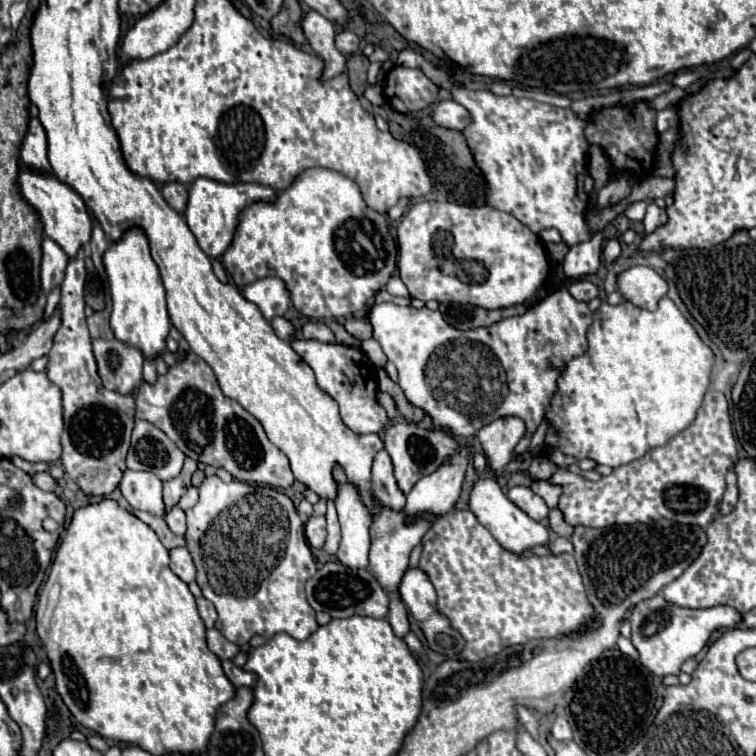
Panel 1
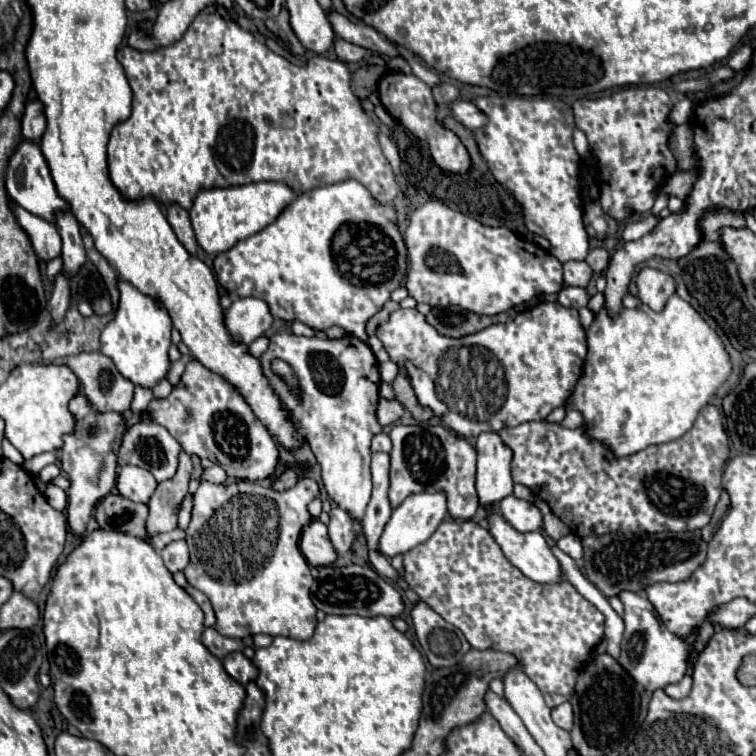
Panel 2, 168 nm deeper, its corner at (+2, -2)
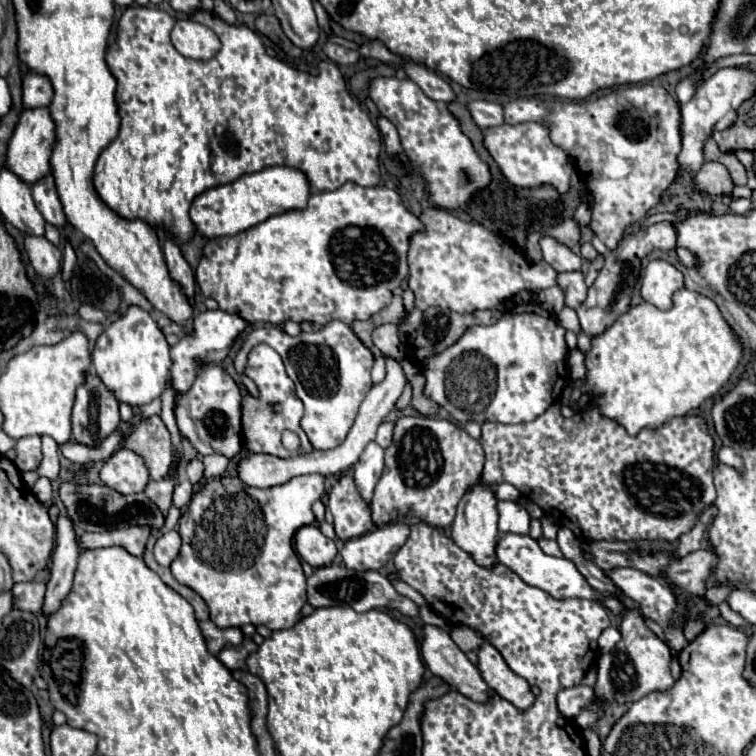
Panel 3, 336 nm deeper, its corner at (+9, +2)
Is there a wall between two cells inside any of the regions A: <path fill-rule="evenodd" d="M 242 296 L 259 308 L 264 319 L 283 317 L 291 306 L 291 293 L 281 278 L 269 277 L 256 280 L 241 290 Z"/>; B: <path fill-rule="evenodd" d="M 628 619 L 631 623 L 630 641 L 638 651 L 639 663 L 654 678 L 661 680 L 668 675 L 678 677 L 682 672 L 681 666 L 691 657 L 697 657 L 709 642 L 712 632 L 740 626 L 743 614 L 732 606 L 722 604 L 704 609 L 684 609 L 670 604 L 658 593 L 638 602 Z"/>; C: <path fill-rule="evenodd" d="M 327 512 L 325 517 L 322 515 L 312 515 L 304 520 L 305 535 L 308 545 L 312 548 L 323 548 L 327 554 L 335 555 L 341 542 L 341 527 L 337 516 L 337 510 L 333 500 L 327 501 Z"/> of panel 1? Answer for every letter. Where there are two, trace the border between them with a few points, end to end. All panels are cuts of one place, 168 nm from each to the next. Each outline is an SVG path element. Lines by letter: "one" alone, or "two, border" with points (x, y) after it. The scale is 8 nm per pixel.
A: one
B: one
C: two, border (325, 517), (326, 537), (323, 547)

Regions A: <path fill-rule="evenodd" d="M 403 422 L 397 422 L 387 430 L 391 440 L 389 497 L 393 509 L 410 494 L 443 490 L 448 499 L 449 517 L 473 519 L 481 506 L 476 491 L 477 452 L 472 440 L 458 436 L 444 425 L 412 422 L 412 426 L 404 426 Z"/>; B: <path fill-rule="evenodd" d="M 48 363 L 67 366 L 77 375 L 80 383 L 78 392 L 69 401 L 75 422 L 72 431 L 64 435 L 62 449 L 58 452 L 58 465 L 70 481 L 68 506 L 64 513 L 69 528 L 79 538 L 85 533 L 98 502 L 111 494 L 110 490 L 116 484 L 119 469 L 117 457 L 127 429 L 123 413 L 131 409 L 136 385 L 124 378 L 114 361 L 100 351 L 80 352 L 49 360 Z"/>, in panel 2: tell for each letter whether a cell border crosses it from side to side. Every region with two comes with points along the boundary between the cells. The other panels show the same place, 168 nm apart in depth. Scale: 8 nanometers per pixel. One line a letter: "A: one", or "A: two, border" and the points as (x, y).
A: one
B: two, border (80, 385), (85, 396), (97, 410), (113, 410), (122, 413)

